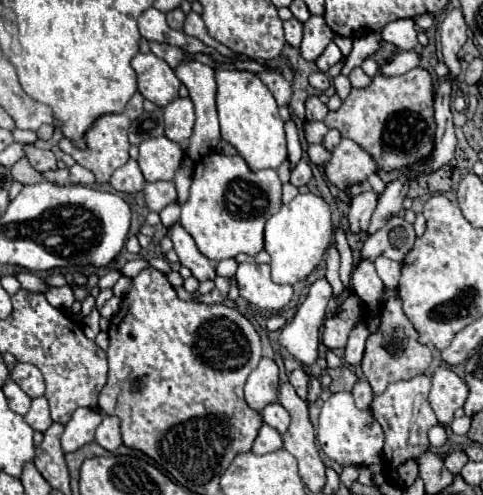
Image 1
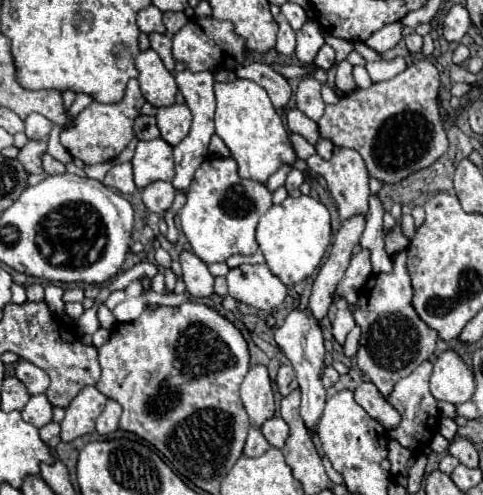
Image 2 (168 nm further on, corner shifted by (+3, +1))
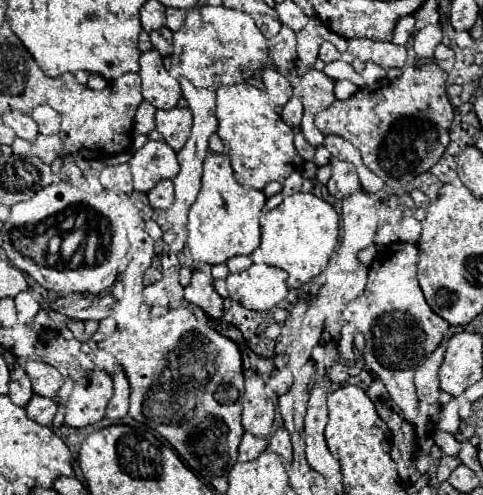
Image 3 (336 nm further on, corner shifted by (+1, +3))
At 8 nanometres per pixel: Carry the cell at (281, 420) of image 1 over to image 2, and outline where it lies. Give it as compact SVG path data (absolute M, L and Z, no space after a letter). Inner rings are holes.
M272 418L272 420L266 420L264 426L262 426L262 434L264 438L278 450L284 448L284 442L288 438L288 424L282 420L282 418Z

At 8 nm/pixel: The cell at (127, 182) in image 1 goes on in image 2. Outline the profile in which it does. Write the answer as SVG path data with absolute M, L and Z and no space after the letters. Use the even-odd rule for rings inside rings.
M116 164L112 170L106 174L104 184L122 192L122 194L132 194L136 190L134 178L132 178L132 164Z

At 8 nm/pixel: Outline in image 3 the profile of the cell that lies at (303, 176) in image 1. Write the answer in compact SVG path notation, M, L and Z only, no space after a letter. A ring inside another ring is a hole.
M296 170L296 172L292 172L286 180L284 180L284 194L294 194L294 192L298 192L300 190L300 186L302 186L302 182L304 182L304 176Z

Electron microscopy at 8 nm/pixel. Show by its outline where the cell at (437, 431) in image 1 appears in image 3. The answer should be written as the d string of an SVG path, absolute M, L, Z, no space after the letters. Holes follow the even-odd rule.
M436 430L436 432L434 432L434 444L436 444L444 454L456 454L458 448L460 448L460 442L458 442L452 434L448 434L448 432L444 432L444 430Z

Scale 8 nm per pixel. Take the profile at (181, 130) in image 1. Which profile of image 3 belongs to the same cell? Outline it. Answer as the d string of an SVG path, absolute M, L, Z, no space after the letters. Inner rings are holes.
M158 108L156 110L156 130L162 134L162 138L174 148L182 148L190 134L192 126L192 112L190 108Z

